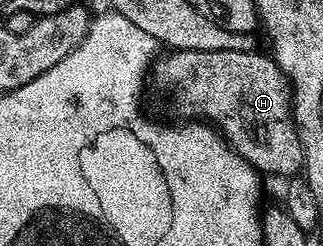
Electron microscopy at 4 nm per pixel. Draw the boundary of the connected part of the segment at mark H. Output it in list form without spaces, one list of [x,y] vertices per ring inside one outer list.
[[[174,49],[158,56],[151,66],[151,85],[182,113],[185,119],[204,118],[216,127],[240,157],[246,157],[262,174],[278,173],[288,178],[304,166],[303,147],[293,122],[293,94],[285,72],[261,51],[187,51]]]

